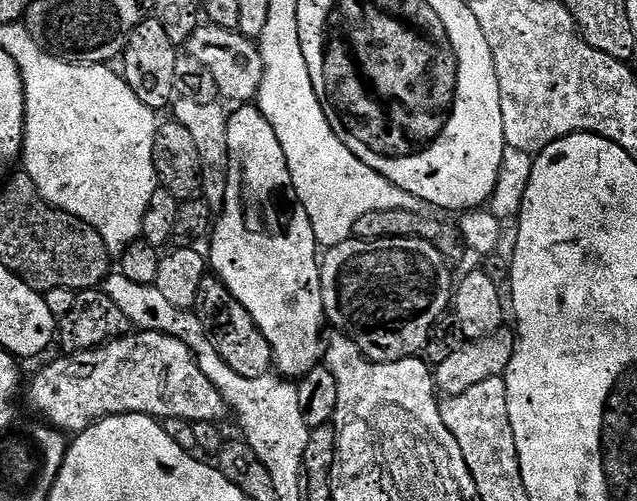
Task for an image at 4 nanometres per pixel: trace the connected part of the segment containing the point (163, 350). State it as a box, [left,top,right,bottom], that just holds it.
[30,331,228,435]

